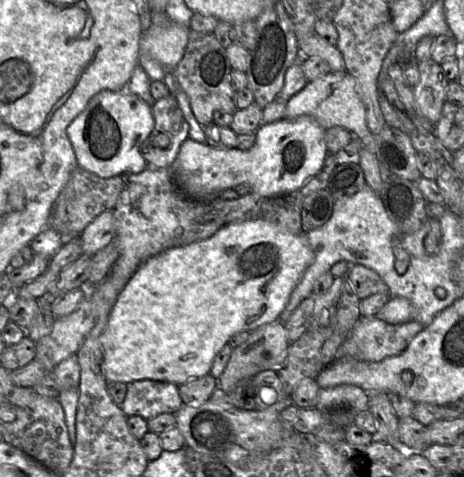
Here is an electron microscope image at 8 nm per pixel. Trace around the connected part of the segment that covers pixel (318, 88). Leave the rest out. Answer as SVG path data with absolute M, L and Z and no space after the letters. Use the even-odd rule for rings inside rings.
M329 72L316 80L307 82L305 87L286 102L285 118L294 119L307 115L312 117L325 130L340 126L356 135L362 145L375 154L375 136L369 131L366 110L356 91L356 82L351 74Z

